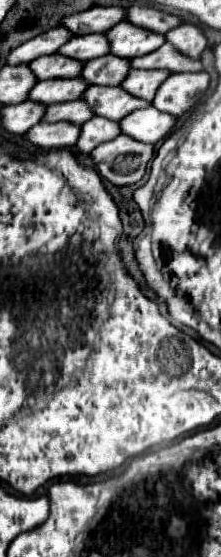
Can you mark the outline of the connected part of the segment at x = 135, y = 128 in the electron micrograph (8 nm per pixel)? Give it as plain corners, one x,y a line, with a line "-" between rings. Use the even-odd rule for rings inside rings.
149,106
131,112
119,124
123,128
123,134
133,136
139,142
155,144
173,132
177,118
169,116
167,112
159,112
155,106

